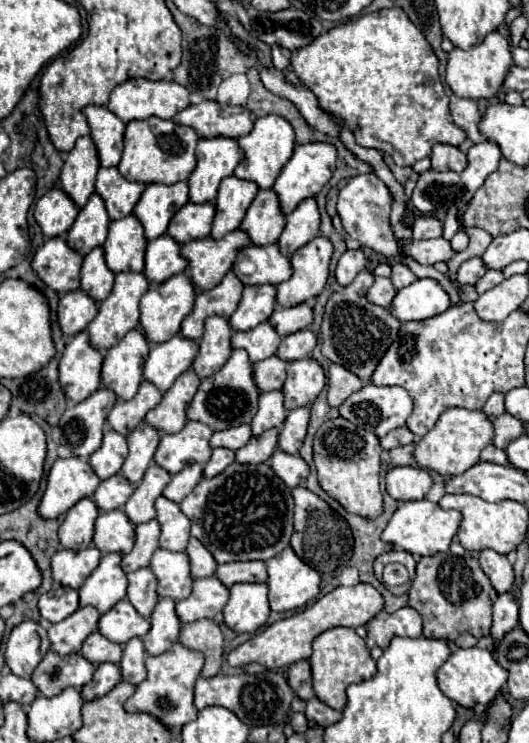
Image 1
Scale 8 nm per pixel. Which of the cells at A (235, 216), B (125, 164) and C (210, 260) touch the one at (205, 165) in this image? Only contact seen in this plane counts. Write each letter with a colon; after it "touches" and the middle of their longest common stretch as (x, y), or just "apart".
A: touches (219, 184)
B: touches (195, 159)
C: apart

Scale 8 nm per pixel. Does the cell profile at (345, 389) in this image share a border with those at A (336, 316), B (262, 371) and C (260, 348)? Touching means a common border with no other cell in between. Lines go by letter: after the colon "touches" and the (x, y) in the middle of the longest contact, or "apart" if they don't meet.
A: touches (348, 369)
B: apart
C: apart

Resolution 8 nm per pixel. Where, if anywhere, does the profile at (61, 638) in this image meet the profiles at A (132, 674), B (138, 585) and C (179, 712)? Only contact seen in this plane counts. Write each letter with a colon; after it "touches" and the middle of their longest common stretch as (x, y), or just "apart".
A: apart
B: apart
C: apart

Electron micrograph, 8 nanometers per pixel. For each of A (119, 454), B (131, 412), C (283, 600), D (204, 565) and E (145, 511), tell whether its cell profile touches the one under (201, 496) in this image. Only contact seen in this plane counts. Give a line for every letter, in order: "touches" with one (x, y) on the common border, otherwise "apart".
A: apart
B: apart
C: touches (278, 553)
D: touches (206, 548)
E: apart

